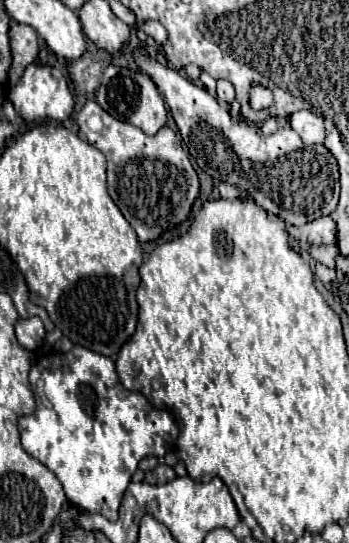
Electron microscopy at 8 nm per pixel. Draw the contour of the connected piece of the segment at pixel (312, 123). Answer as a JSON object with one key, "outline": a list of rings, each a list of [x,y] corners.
{"outline":[[[298,110],[290,116],[292,130],[302,138],[306,146],[322,144],[324,142],[324,124],[322,118],[312,114],[310,110]]]}

